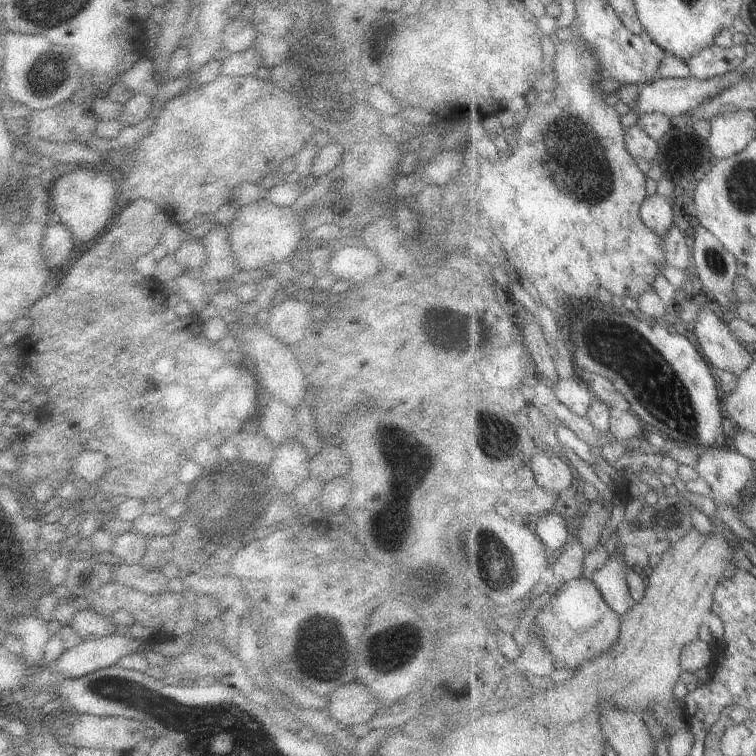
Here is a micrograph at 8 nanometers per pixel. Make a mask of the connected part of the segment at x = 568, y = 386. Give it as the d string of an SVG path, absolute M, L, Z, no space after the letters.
M578 376L562 379L553 385L560 402L568 405L576 414L586 417L597 399L587 379Z

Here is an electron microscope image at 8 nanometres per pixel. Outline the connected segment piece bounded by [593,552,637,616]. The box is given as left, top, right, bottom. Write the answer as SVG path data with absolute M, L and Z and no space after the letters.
M616 552L593 575L594 582L600 587L610 606L621 616L630 612L637 603L629 585L627 568L623 552Z

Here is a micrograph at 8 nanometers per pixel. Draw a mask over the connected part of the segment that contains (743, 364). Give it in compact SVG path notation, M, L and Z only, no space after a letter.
M710 303L701 307L699 318L691 327L702 352L716 369L730 370L740 377L754 364L748 348L742 346L730 325L710 308Z

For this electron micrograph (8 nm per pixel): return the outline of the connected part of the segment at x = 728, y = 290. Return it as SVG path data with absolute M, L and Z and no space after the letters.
M705 226L697 229L691 261L697 268L700 288L712 301L720 294L736 302L739 300L734 291L736 279L741 277L738 260Z

